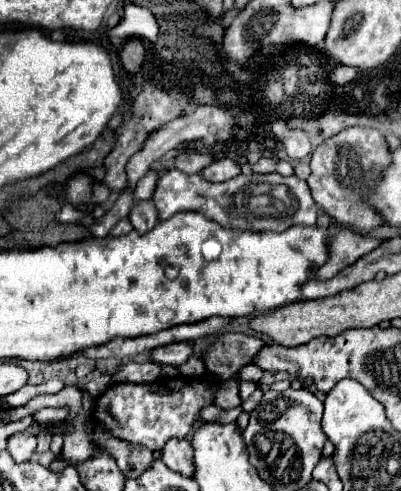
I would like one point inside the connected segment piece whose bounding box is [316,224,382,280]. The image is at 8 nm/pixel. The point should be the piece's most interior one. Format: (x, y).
(347, 245)

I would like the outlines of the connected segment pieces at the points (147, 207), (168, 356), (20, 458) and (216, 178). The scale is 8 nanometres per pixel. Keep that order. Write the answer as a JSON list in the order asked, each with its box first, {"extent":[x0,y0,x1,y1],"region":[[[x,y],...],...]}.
[{"extent":[130,200,158,234],"region":[[[144,200],[144,202],[136,202],[132,206],[132,212],[130,212],[130,222],[132,226],[140,232],[140,234],[146,234],[148,230],[152,230],[156,224],[158,224],[158,214],[156,214],[156,208],[150,200]]]},{"extent":[150,342,192,366],"region":[[[176,342],[166,344],[164,348],[156,348],[156,352],[150,352],[150,360],[162,366],[180,366],[188,360],[192,354],[192,346],[188,342]]]},{"extent":[8,430,36,462],"region":[[[22,430],[8,436],[8,452],[16,462],[26,462],[36,452],[36,436],[32,432]]]},{"extent":[200,158,240,182],"region":[[[222,158],[222,160],[214,160],[200,174],[208,182],[224,182],[224,180],[230,180],[230,178],[238,176],[240,174],[240,166],[234,160],[230,160],[230,158]]]}]

